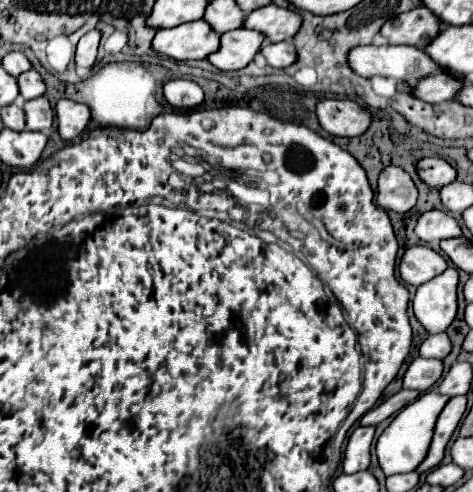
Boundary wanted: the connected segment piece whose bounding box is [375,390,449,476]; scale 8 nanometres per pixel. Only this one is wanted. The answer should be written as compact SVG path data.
M431 390L431 392L423 394L421 398L417 398L413 404L405 406L393 418L393 422L383 430L383 434L377 440L375 452L377 452L377 460L379 460L379 466L381 466L385 476L401 474L401 472L413 472L417 468L417 464L427 454L427 448L429 448L431 438L433 438L433 428L435 428L437 416L441 414L447 400L449 400L447 396Z

